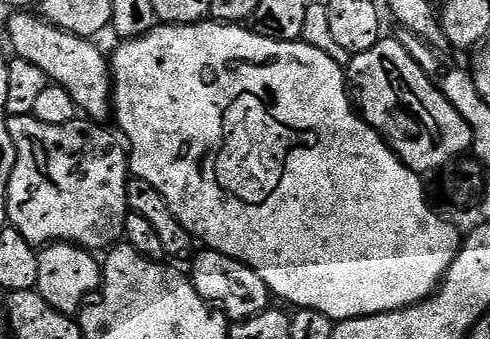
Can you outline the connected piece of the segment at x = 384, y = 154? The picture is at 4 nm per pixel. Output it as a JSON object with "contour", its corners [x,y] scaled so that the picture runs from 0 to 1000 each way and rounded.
{"contour":[[[420,56],[398,74],[329,68],[306,97],[257,118],[227,156],[227,212],[237,378],[251,404],[255,389],[269,519],[316,549],[341,587],[357,646],[365,646],[404,714],[420,711],[416,720],[424,732],[514,788],[537,835],[545,835],[559,879],[576,876],[606,912],[651,917],[686,953],[827,912],[833,900],[865,888],[890,855],[896,817],[884,808],[884,779],[892,770],[892,735],[910,735],[916,752],[931,749],[937,732],[933,676],[920,655],[906,652],[896,631],[876,619],[867,596],[867,558],[859,549],[861,525],[810,466],[794,425],[724,319],[706,206],[684,186],[676,162],[651,150],[651,139],[635,139],[620,115],[563,121],[484,68],[445,68]]]}

